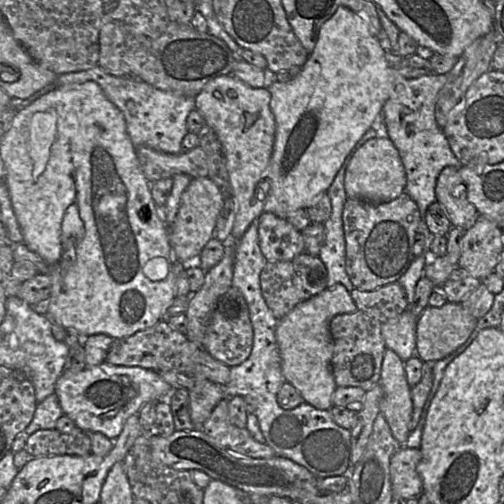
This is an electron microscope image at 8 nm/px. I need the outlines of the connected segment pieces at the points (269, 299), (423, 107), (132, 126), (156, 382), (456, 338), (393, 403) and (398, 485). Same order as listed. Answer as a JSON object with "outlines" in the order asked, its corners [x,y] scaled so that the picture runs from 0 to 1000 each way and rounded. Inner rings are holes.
{"outlines":[[[[601,500],[573,518],[530,518],[516,544],[518,577],[530,607],[554,635],[595,599],[645,575],[649,550],[649,532],[633,508]]],[[[851,147],[821,157],[790,151],[782,179],[760,212],[758,238],[766,264],[788,294],[806,341],[808,363],[802,381],[827,405],[835,438],[827,460],[843,468],[839,502],[823,510],[808,538],[792,550],[788,560],[802,571],[810,601],[821,595],[823,569],[839,548],[843,528],[841,502],[853,496],[861,464],[843,442],[843,423],[851,407],[863,401],[863,371],[873,341],[887,329],[911,337],[919,327],[897,302],[881,258],[871,252],[863,234],[863,210],[871,181],[887,161],[887,147]]],[[[194,129],[177,139],[115,149],[105,165],[71,183],[62,192],[26,200],[32,200],[30,212],[36,216],[46,214],[83,188],[121,171],[163,167],[173,161],[190,163],[204,179],[212,196],[242,222],[250,240],[252,264],[262,278],[268,298],[274,292],[292,290],[331,306],[355,306],[361,302],[361,278],[373,264],[371,232],[381,218],[389,216],[387,192],[363,190],[312,177],[270,153],[228,153],[210,145]]],[[[204,718],[169,728],[155,740],[123,740],[111,758],[107,782],[115,788],[127,823],[145,833],[153,849],[175,859],[202,859],[230,877],[248,835],[260,823],[274,821],[294,796],[323,796],[327,786],[341,786],[343,776],[347,772],[313,738]]],[[[885,599],[875,609],[847,607],[827,633],[823,706],[839,718],[883,710],[929,675],[946,635],[917,609],[915,601]]],[[[770,690],[762,698],[752,762],[760,772],[754,819],[764,827],[780,867],[804,883],[813,861],[819,812],[815,768],[804,746],[802,718]]],[[[796,885],[780,901],[774,911],[774,952],[782,986],[829,990],[839,978],[837,950],[825,935],[835,909],[833,889]]]]}

